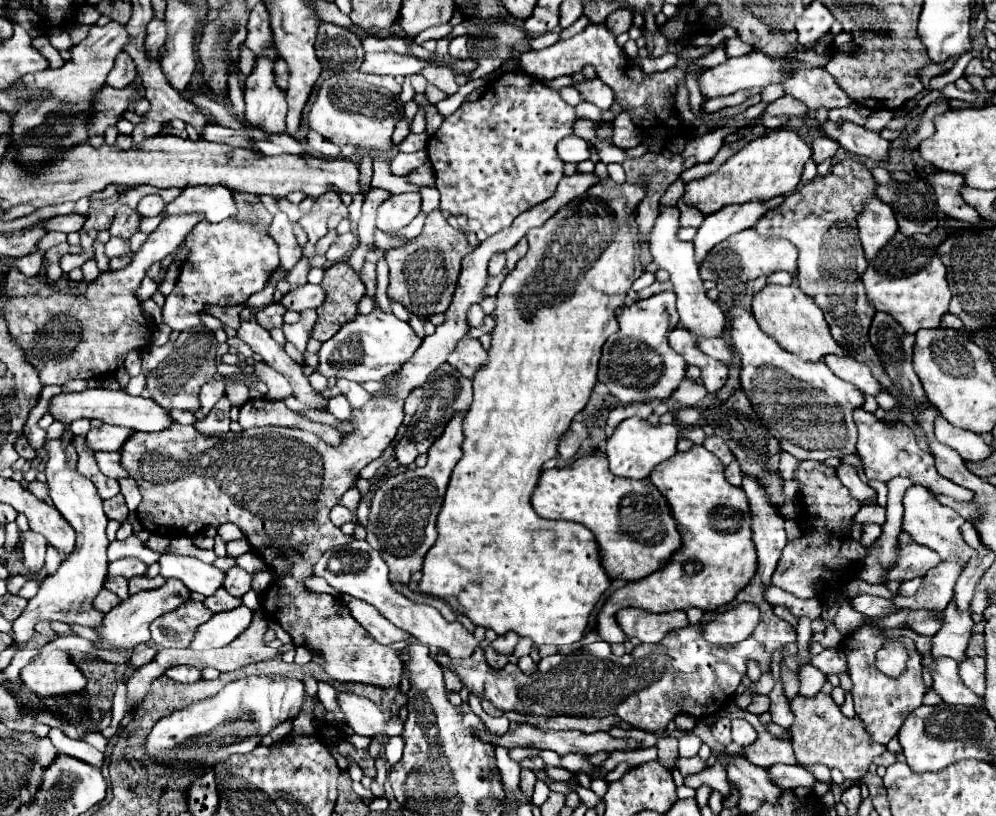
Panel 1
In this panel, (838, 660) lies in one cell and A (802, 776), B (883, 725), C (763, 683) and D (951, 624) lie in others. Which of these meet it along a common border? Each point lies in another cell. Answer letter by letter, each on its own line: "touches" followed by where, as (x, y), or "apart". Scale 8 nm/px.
A: apart
B: touches (845, 658)
C: apart
D: apart

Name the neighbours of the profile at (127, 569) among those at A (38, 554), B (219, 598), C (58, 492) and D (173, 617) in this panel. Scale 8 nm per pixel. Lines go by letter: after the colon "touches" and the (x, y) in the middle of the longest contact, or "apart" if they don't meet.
A: apart
B: apart
C: touches (107, 570)
D: apart

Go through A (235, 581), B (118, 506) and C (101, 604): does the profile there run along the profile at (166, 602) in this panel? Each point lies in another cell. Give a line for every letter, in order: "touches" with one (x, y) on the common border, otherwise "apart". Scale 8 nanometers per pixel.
A: apart
B: apart
C: touches (113, 607)

